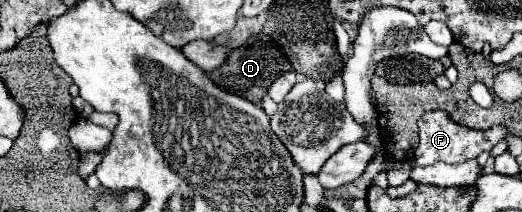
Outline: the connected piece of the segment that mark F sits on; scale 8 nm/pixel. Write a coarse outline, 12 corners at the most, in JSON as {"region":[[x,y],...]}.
{"region":[[443,111],[419,119],[413,165],[463,163],[505,139],[475,131]]}

